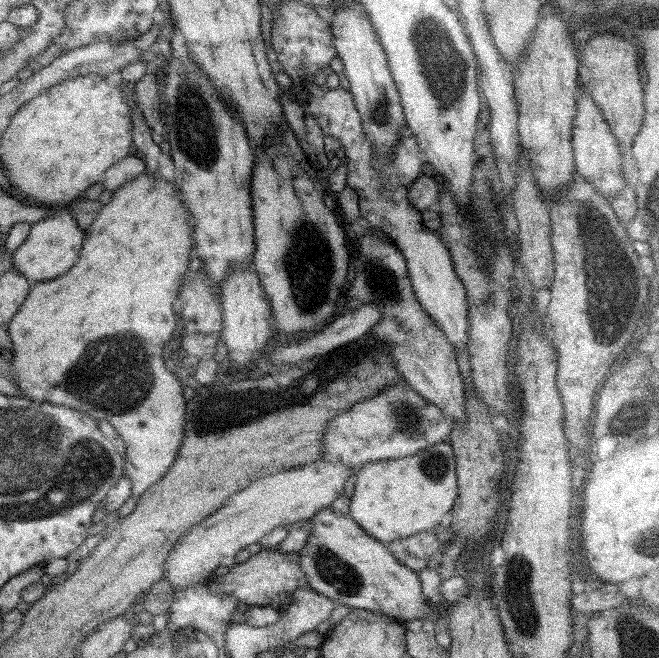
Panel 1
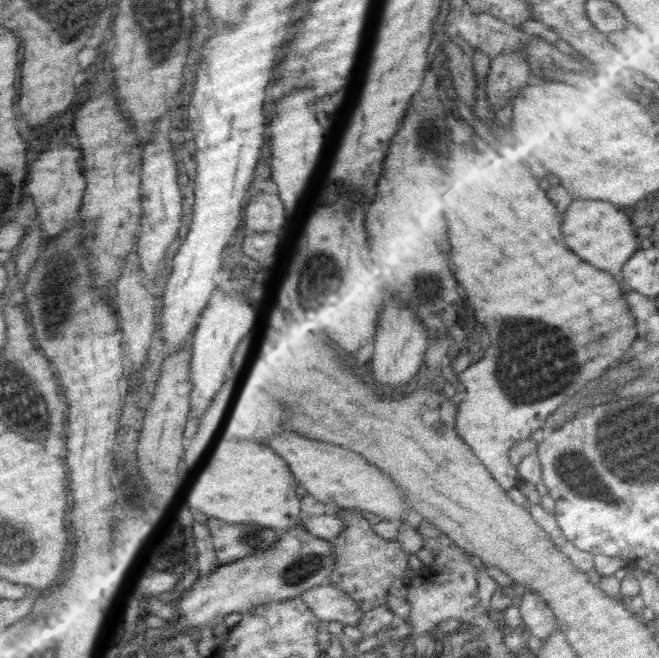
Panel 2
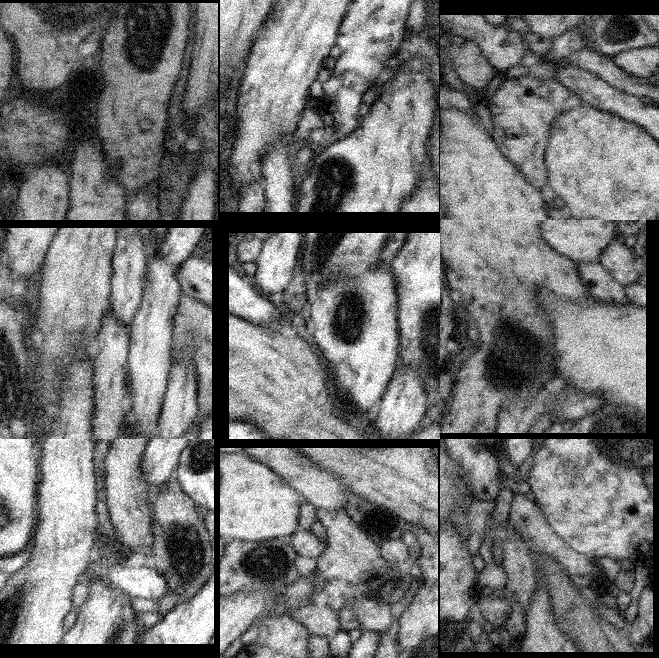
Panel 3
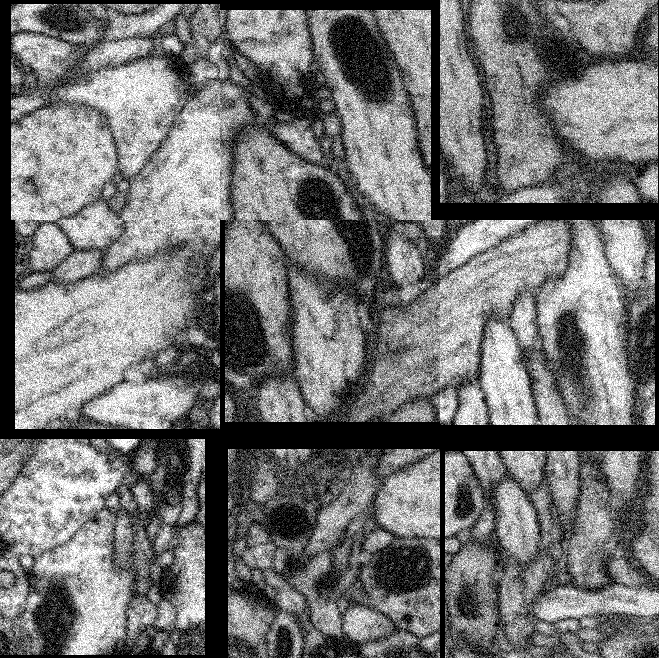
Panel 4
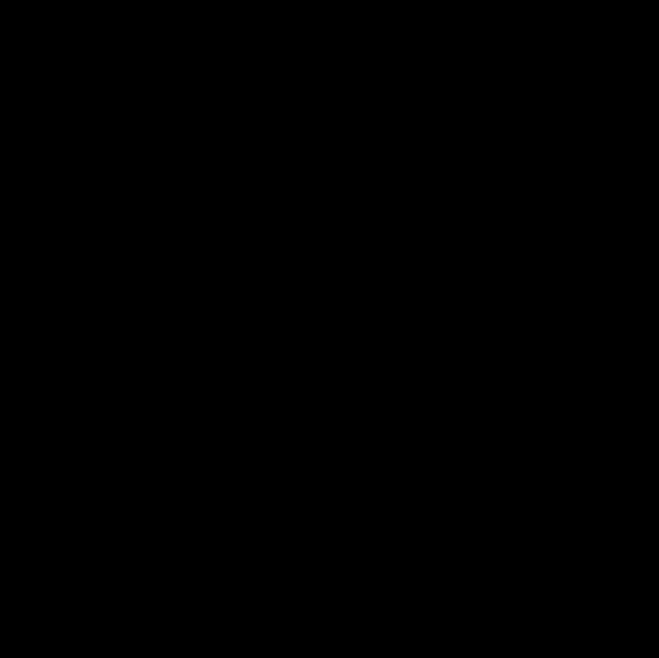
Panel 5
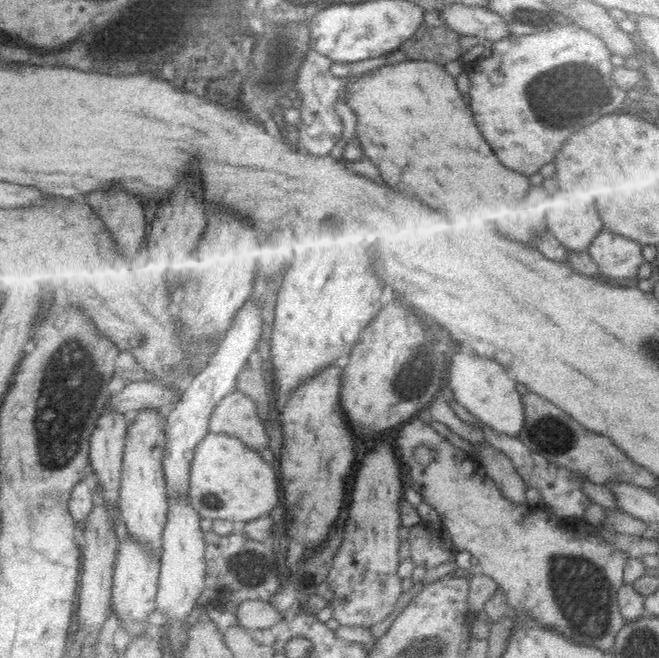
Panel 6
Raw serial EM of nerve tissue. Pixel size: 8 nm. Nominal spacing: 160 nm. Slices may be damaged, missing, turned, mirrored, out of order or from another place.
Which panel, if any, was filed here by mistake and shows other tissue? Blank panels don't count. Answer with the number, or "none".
none

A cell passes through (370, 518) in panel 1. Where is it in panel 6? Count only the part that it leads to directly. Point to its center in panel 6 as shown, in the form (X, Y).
(230, 482)

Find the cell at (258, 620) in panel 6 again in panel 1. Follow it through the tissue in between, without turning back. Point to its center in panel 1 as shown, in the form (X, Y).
(307, 609)

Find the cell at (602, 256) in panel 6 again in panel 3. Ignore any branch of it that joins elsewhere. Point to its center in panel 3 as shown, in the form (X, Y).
(616, 259)

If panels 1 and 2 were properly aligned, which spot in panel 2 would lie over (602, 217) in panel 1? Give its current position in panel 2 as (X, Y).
(63, 226)

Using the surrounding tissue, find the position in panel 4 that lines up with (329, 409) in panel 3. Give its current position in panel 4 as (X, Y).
(342, 379)

